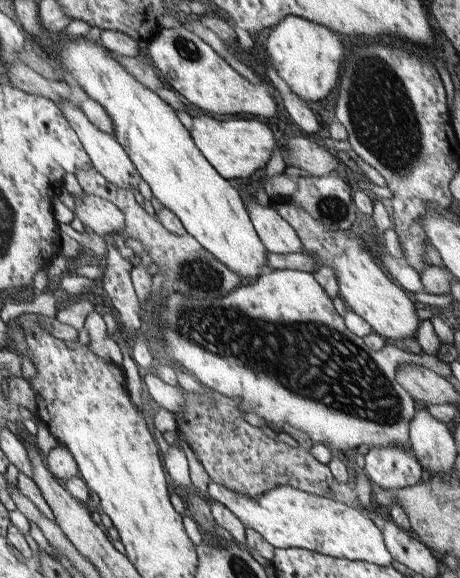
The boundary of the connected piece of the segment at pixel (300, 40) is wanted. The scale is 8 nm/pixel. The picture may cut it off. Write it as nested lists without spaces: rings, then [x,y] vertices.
[[[286,16],[265,33],[267,62],[276,68],[289,88],[304,100],[323,100],[339,84],[345,48],[336,32],[298,16]]]

